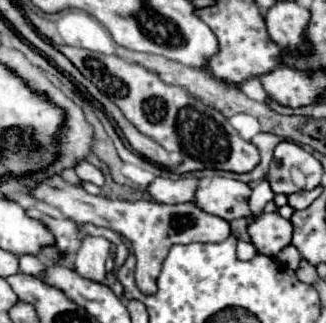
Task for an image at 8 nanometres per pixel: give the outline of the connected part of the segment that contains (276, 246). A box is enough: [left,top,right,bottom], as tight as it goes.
[248,213,292,257]

